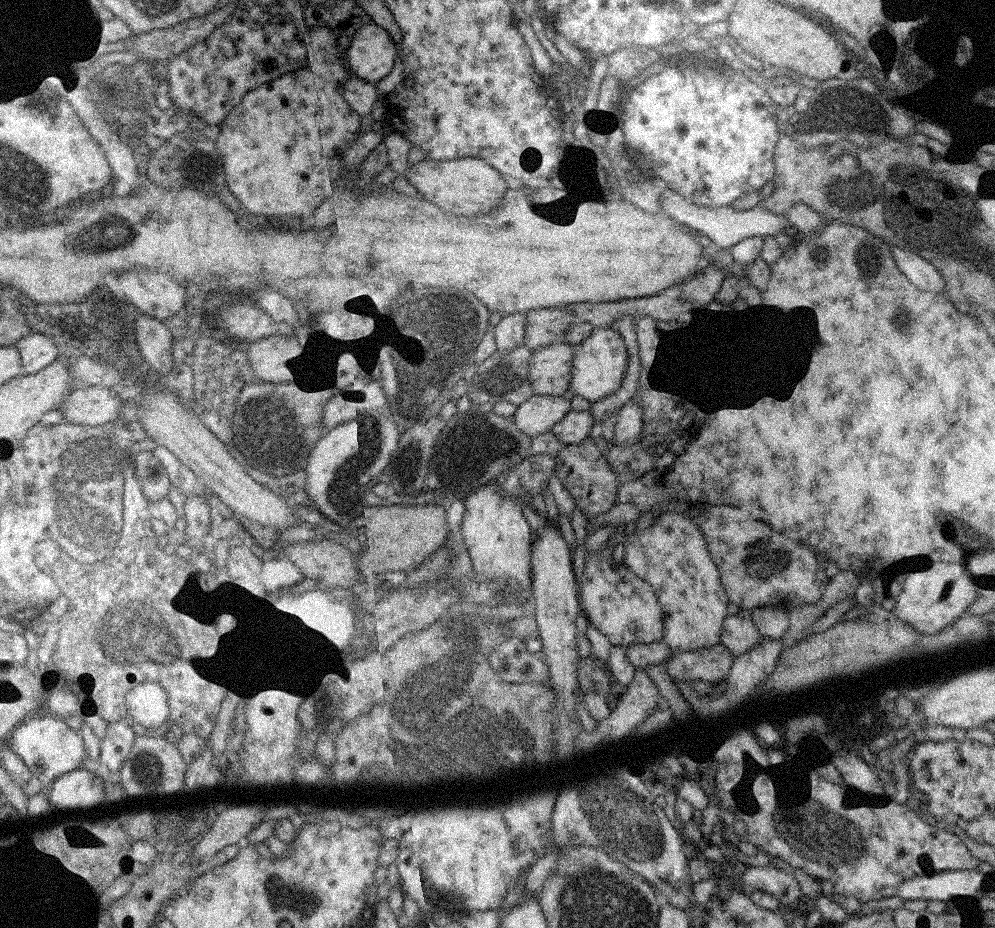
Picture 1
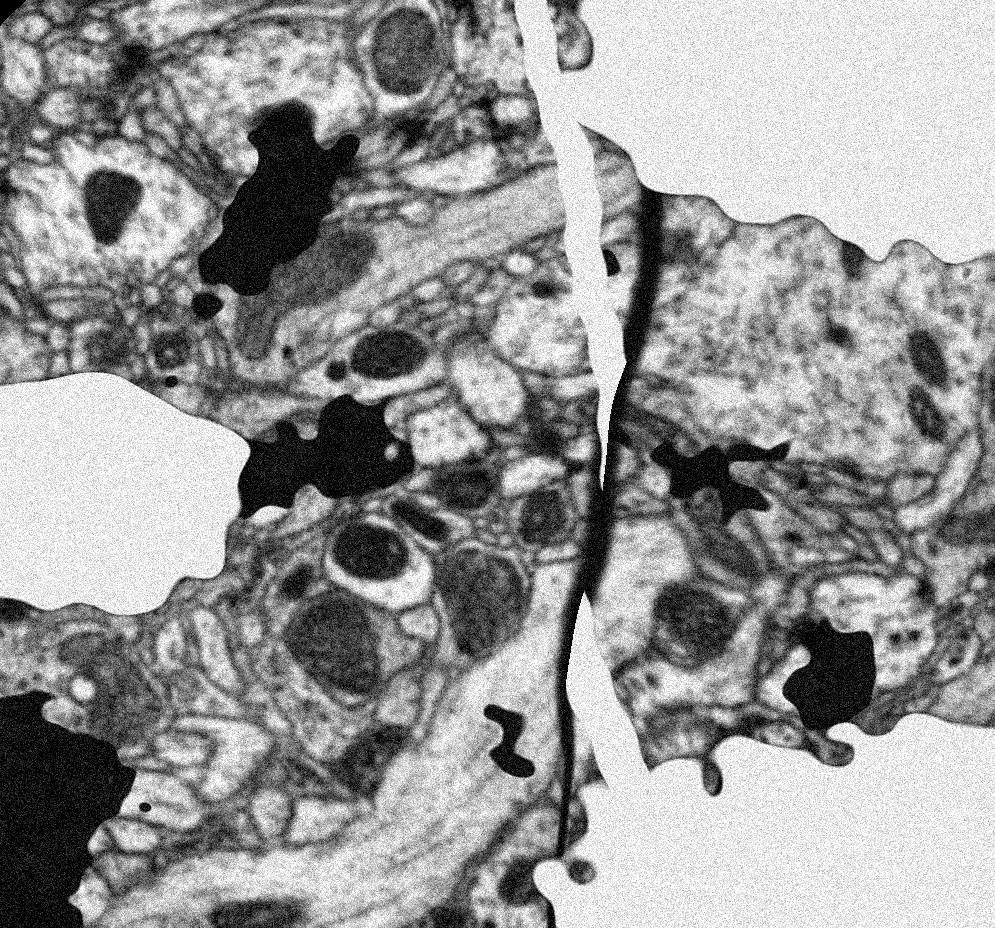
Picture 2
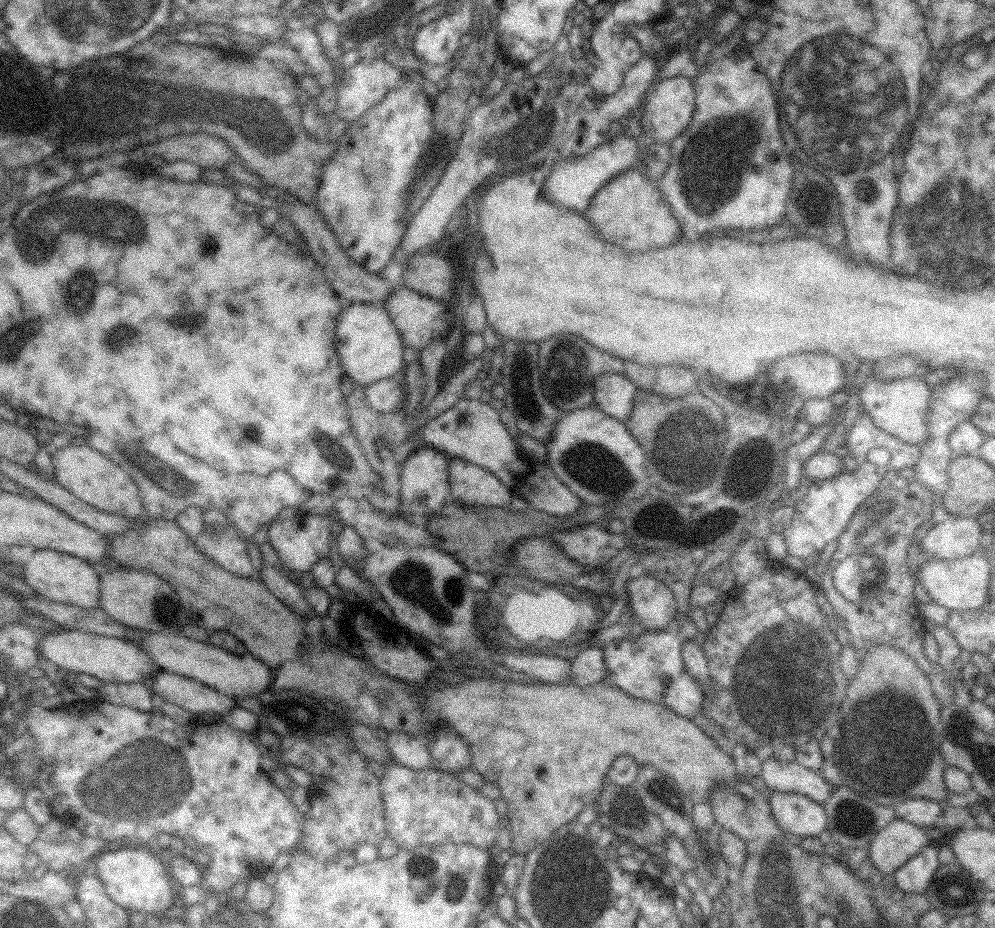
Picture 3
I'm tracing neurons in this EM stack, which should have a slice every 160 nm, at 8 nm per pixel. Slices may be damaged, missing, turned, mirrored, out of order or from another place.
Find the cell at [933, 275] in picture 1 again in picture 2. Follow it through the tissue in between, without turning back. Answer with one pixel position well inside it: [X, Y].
[949, 485]

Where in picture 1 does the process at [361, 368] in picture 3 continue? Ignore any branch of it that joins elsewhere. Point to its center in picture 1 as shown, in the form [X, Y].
[600, 362]

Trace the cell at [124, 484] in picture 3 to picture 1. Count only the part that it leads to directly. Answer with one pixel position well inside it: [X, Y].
[931, 598]

